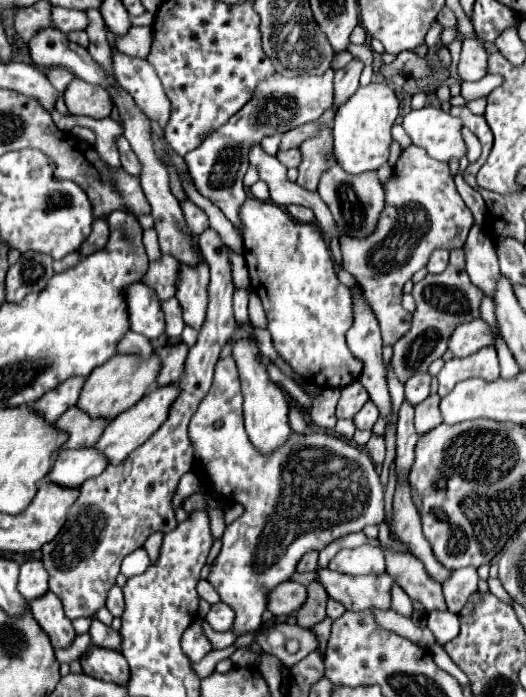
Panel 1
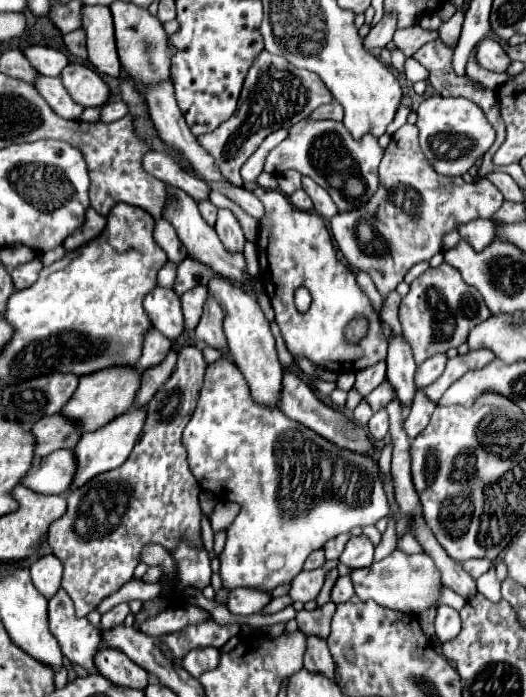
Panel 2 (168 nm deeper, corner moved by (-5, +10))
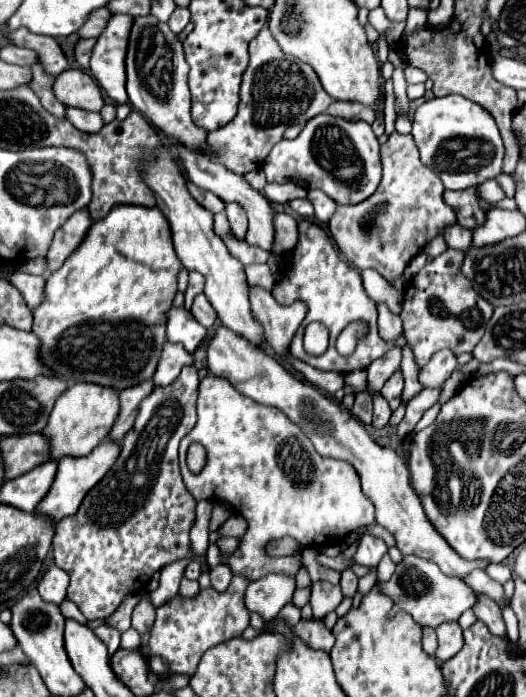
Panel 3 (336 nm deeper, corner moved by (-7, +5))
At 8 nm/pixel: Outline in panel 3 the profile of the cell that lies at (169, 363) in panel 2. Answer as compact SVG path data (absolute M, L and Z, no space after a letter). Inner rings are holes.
M147 381L147 383L141 383L139 387L129 387L127 391L121 391L119 393L121 409L119 409L117 421L113 423L113 427L109 431L109 441L119 443L123 439L123 435L133 427L133 421L135 421L135 415L137 415L137 409L139 409L139 403L141 403L143 397L147 397L153 391L153 387L155 385L151 381Z

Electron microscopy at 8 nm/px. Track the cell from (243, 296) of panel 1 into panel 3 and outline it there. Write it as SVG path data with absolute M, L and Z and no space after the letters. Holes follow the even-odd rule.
M189 271L189 287L187 287L187 293L185 293L185 309L191 309L193 299L199 293L203 293L203 285L205 285L203 275L199 275L197 271Z

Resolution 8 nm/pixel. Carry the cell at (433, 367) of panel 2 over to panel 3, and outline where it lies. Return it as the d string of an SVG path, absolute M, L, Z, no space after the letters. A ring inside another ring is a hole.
M441 349L439 353L435 353L431 357L431 361L421 369L419 373L419 383L423 387L441 387L449 377L451 373L457 369L457 357L447 351L447 349Z

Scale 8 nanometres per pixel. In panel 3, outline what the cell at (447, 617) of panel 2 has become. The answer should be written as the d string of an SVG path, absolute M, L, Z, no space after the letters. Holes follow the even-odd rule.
M443 623L437 629L437 651L435 657L443 663L447 659L451 659L461 647L463 647L463 631L459 627L459 623Z

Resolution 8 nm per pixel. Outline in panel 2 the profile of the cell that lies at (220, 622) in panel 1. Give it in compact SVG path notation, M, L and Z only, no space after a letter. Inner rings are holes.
M231 590L227 598L227 610L231 614L257 614L265 604L269 604L269 594L261 594L257 590Z

